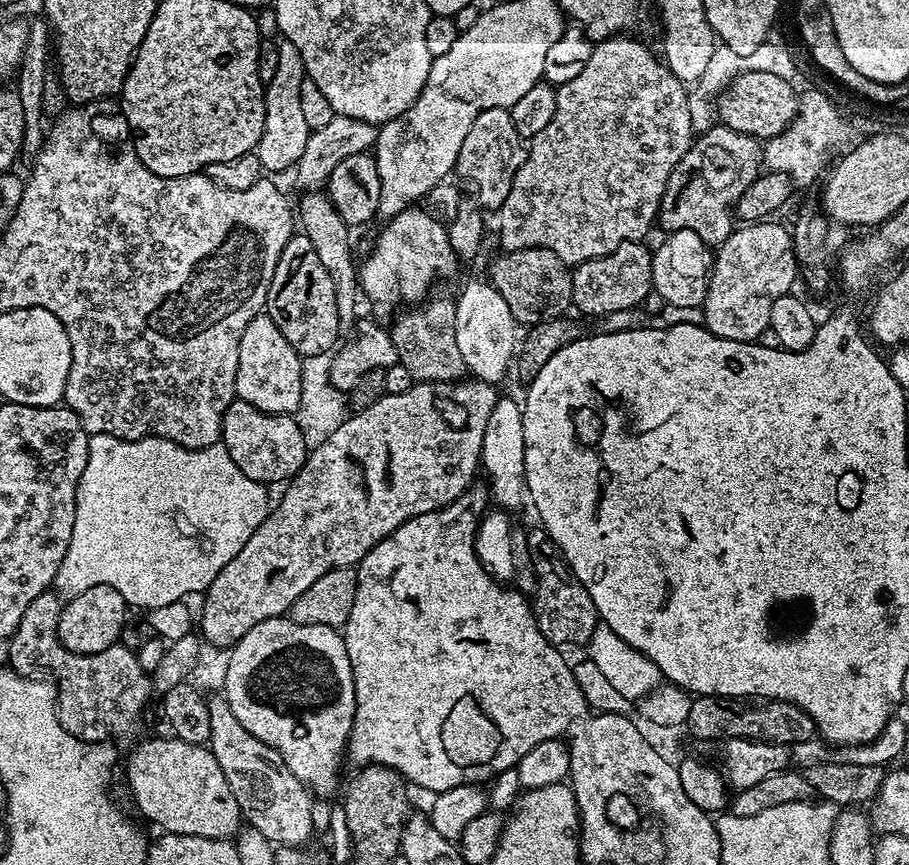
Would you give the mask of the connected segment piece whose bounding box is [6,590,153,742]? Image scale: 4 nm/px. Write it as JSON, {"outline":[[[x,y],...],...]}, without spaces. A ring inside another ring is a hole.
{"outline":[[[52,590],[38,594],[26,606],[22,622],[18,622],[16,633],[6,644],[11,667],[21,676],[47,674],[51,677],[61,726],[71,736],[89,742],[108,742],[116,738],[112,736],[124,736],[139,722],[152,696],[153,677],[139,665],[137,653],[124,642],[117,642],[98,654],[74,654],[66,650],[58,638],[61,607],[61,597]]]}

